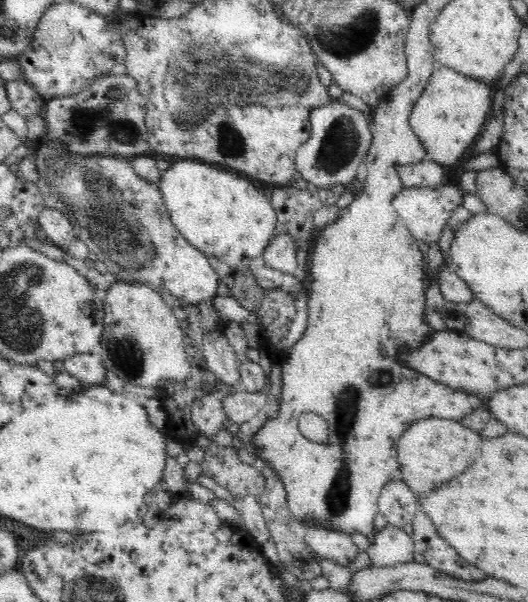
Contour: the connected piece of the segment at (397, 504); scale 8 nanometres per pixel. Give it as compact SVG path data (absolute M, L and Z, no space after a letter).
M395 477L389 484L383 487L378 498L379 518L382 522L387 522L392 526L407 529L420 509L416 504L416 498L412 490L402 481L402 478Z

